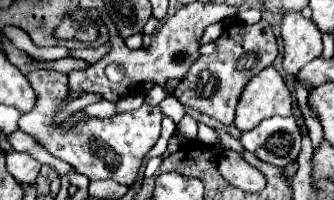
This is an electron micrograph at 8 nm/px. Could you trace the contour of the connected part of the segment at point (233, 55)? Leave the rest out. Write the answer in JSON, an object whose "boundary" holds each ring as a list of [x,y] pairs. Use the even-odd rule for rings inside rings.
{"boundary":[[[260,20],[254,26],[248,26],[244,22],[232,22],[224,26],[222,36],[216,40],[216,50],[210,56],[200,56],[190,66],[188,74],[176,86],[174,96],[182,104],[188,104],[198,112],[208,114],[222,124],[232,124],[244,86],[260,70],[270,66],[276,56],[278,56],[276,36],[266,20]]]}

